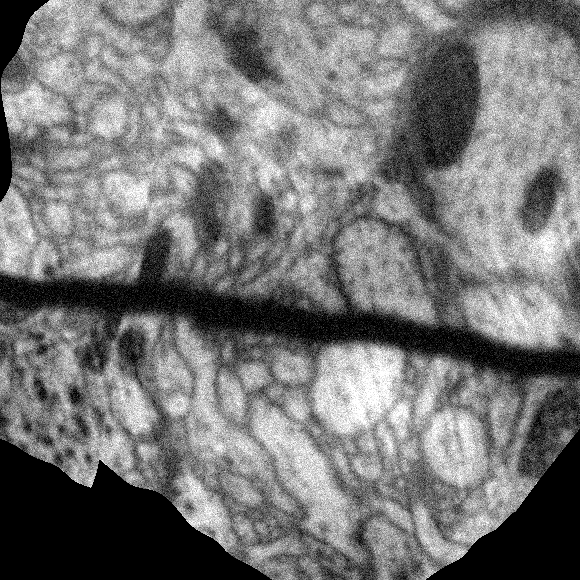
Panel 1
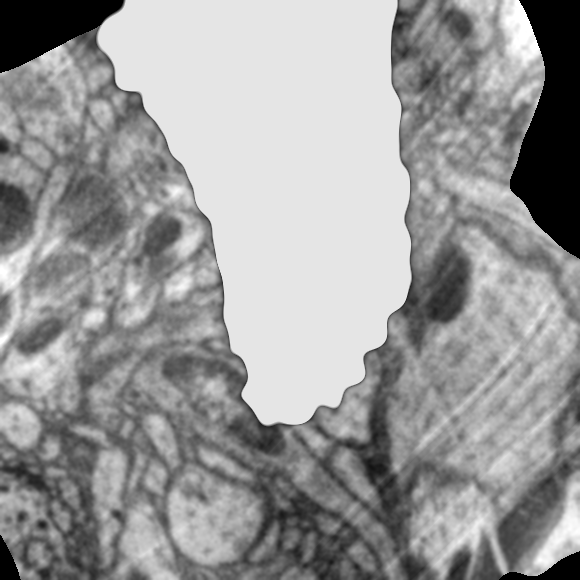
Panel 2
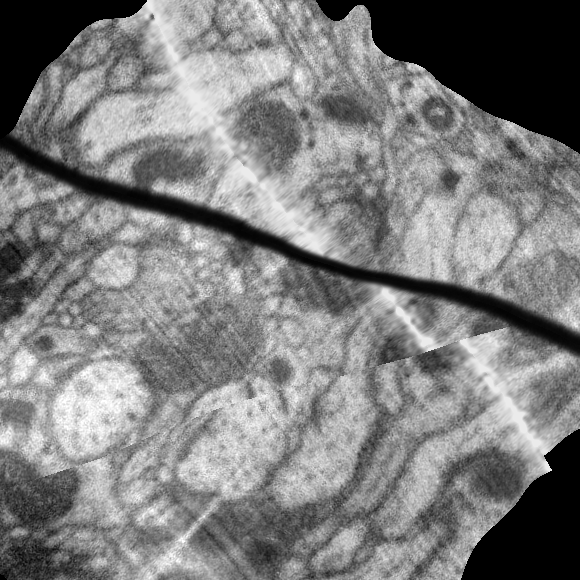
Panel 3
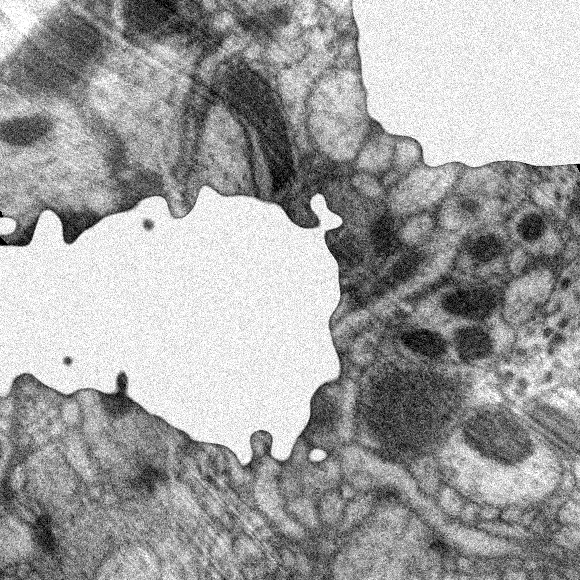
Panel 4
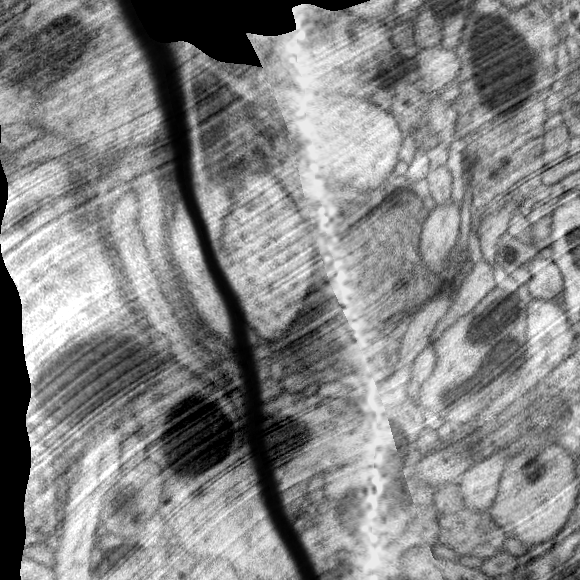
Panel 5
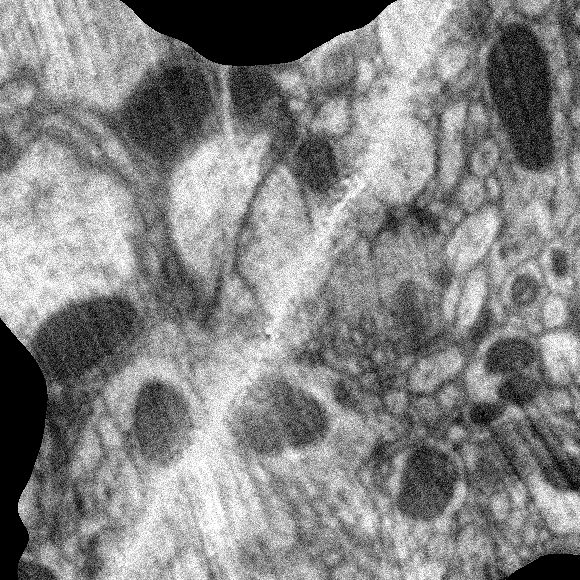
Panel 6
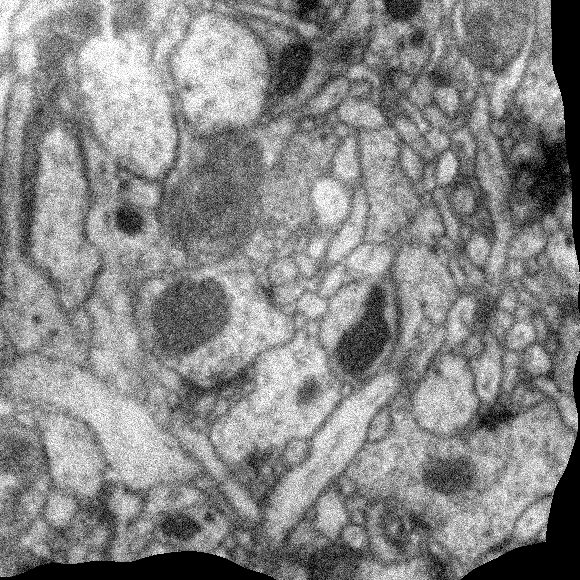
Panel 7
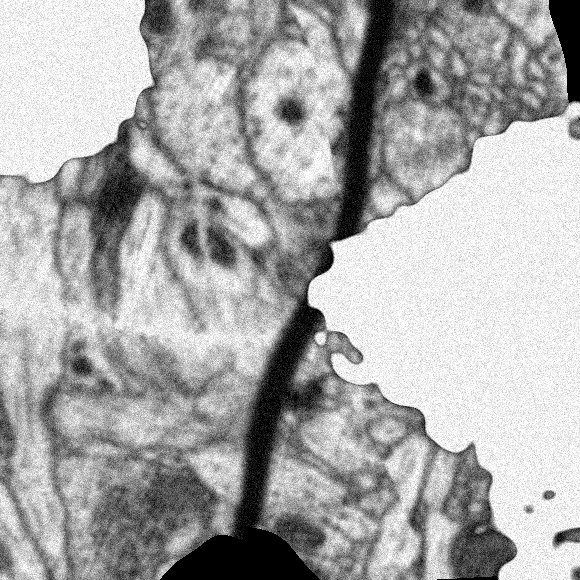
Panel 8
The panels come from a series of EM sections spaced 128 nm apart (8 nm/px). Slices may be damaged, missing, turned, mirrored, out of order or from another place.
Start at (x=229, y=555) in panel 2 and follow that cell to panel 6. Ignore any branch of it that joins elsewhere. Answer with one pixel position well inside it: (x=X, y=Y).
(x=398, y=155)

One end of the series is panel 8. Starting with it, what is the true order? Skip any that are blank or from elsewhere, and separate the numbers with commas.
8, 7, 3, 5, 6, 4, 1, 2

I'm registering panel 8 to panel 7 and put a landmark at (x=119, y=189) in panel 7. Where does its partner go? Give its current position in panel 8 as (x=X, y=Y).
(x=206, y=211)

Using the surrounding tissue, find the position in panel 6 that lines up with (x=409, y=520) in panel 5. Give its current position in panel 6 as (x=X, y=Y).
(x=462, y=505)

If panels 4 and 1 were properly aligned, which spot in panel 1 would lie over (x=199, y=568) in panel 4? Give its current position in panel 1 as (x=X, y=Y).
(x=118, y=71)

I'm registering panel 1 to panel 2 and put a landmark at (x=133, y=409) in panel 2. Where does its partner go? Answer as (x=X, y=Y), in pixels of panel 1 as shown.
(x=223, y=346)

